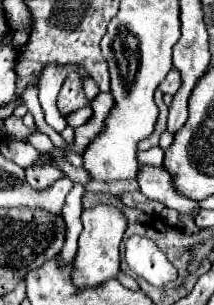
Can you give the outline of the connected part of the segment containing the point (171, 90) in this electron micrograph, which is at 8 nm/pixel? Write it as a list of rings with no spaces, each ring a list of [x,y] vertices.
[[[171,68],[169,74],[165,76],[165,80],[159,84],[159,90],[161,90],[163,94],[171,94],[171,96],[173,96],[173,94],[179,90],[179,86],[181,86],[181,76],[179,76],[177,68]]]

